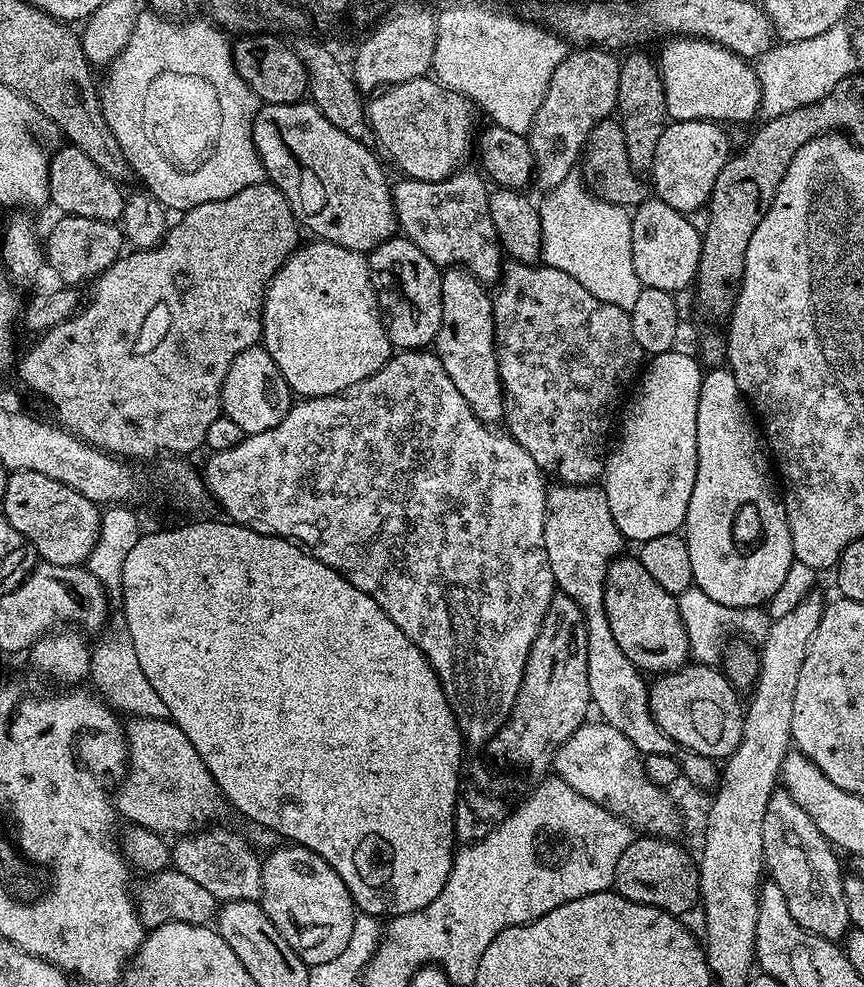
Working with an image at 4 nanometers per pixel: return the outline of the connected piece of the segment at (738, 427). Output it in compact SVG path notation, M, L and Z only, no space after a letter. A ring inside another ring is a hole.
M716 366L704 372L698 398L698 470L694 478L694 490L690 493L690 506L686 510L682 535L690 550L695 587L710 594L714 602L722 602L722 606L731 608L767 605L770 597L778 591L778 586L782 586L794 559L784 501L778 495L774 483L770 456L762 443L757 417L741 394L734 374L724 366Z

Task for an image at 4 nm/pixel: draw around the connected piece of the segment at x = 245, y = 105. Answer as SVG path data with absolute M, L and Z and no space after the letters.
M151 10L141 11L136 17L136 25L126 46L112 59L111 64L107 65L105 72L108 73L104 76L104 84L102 80L98 88L104 118L114 134L118 146L122 146L122 154L126 154L126 162L130 162L135 179L137 181L140 179L144 183L141 185L156 197L159 204L164 205L165 209L171 210L173 213L176 211L176 214L183 214L194 206L202 206L202 202L230 198L230 194L238 194L238 190L246 190L246 186L262 184L266 180L264 167L260 156L256 153L251 134L252 119L256 116L257 110L262 107L262 101L256 97L254 90L250 90L250 86L246 86L246 82L242 82L242 78L238 78L232 61L232 44L229 37L211 23L203 24L200 20L192 19L196 18L177 22L175 19L165 18Z

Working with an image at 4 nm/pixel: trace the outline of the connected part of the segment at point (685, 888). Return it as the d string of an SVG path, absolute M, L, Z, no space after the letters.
M647 834L633 838L630 846L626 846L622 858L618 858L611 883L622 898L666 910L670 915L681 918L687 917L687 912L697 907L700 899L700 869L693 853L691 856L671 839Z

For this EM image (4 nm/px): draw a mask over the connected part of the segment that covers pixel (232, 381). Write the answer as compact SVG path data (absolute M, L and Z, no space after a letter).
M263 346L242 350L230 366L220 392L223 415L230 417L247 435L253 436L262 430L270 430L282 422L290 407L290 389L286 378L278 370L274 358Z

